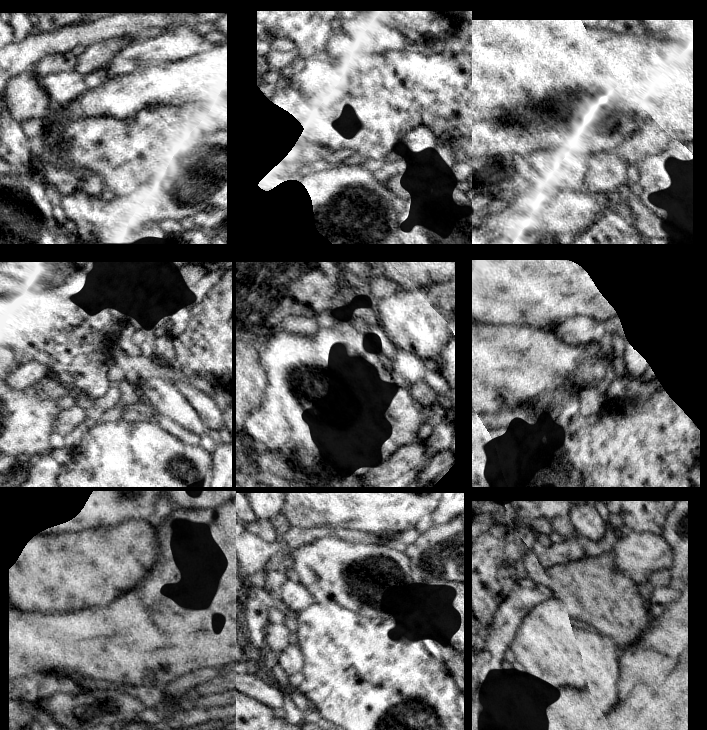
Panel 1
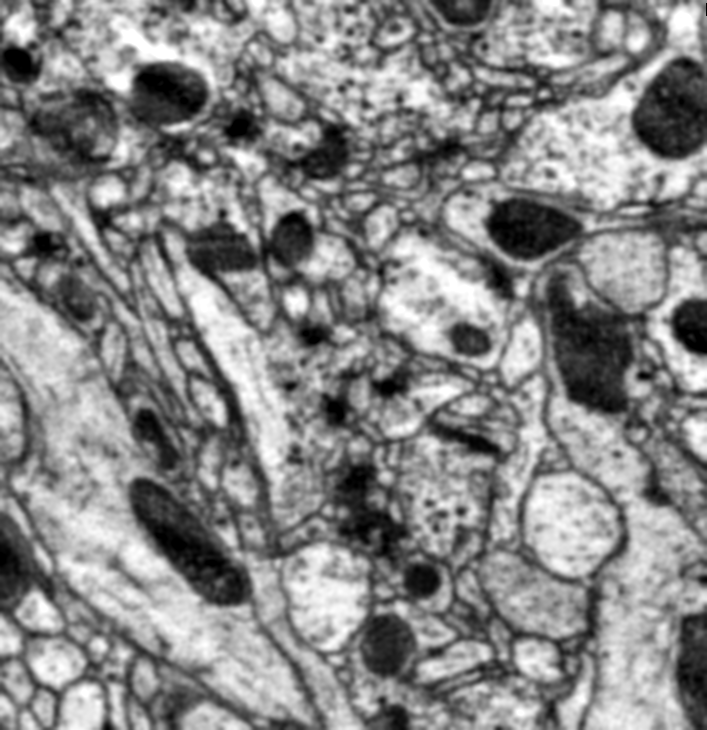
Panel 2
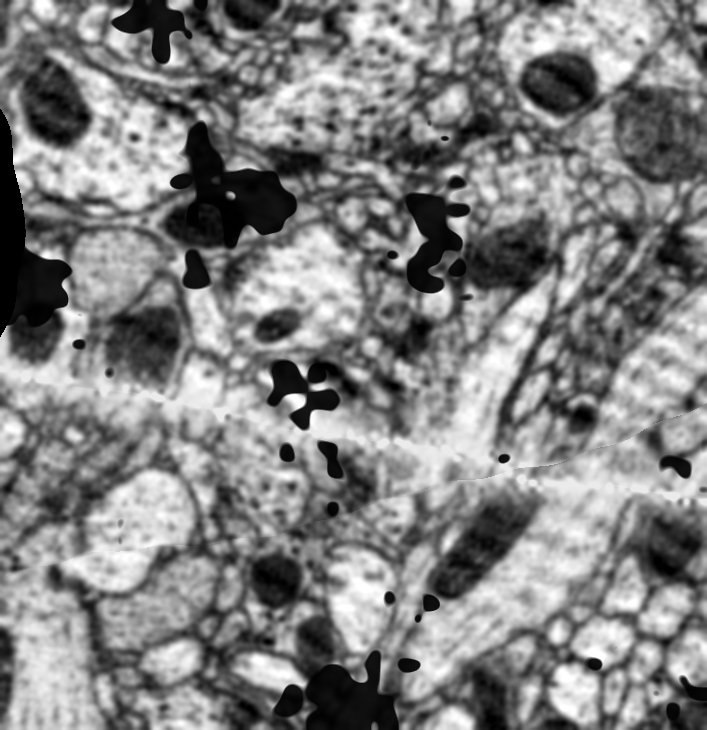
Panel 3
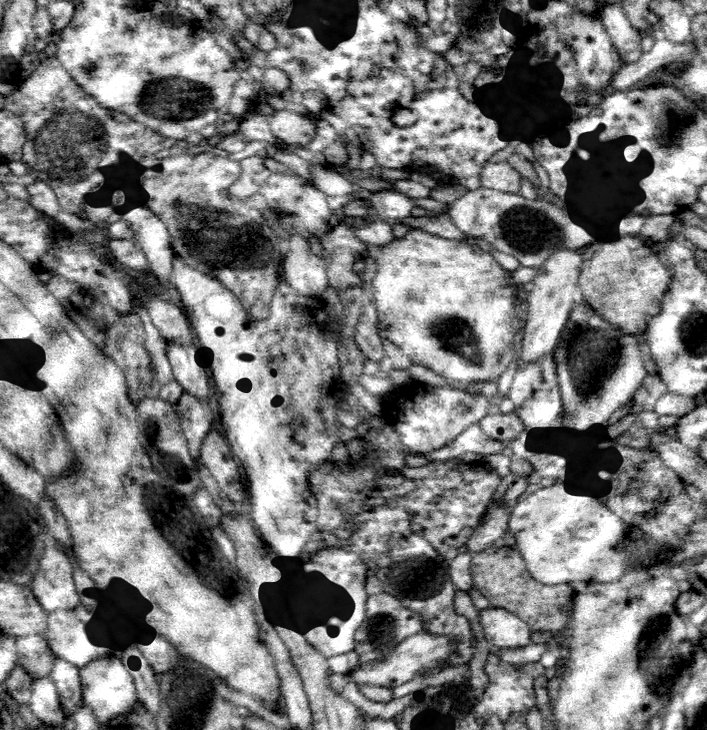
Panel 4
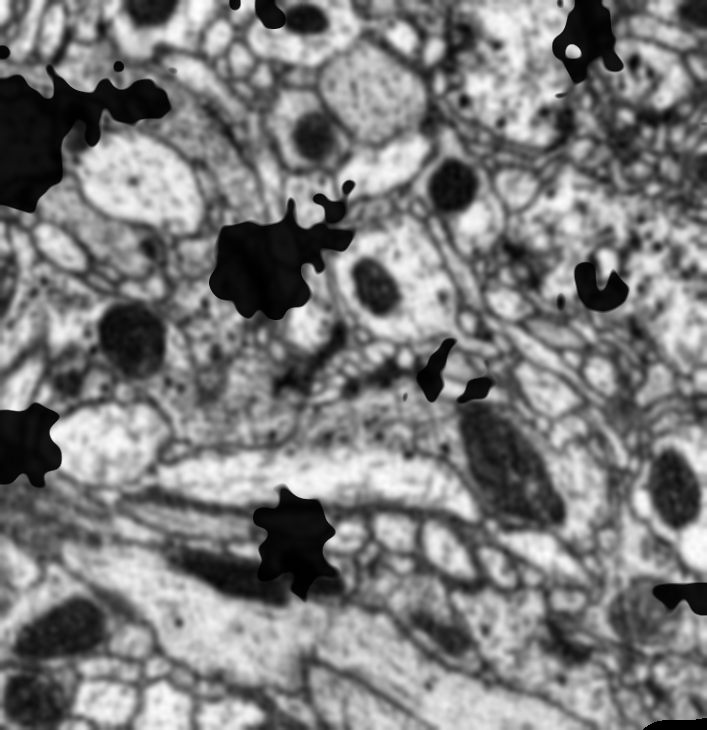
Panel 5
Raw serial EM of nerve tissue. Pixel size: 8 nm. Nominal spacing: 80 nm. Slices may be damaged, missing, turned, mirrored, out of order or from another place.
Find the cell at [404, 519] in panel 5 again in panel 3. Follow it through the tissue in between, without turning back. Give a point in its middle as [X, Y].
[532, 390]

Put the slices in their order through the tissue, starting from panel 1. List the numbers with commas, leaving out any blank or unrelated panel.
1, 2, 3, 4, 5

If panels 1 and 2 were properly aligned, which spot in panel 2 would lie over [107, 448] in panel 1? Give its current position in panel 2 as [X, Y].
[408, 305]

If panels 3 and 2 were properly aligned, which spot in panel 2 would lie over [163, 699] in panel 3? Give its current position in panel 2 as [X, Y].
[536, 687]

